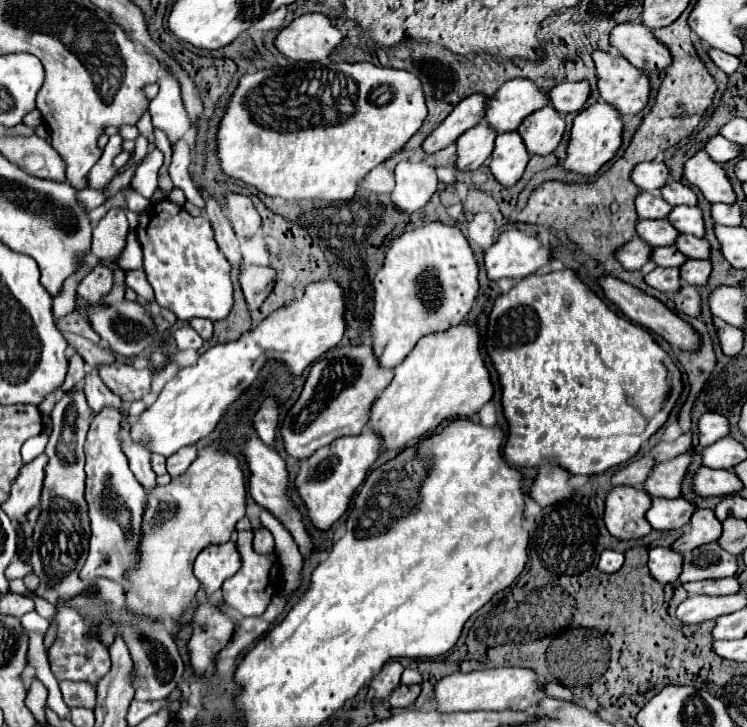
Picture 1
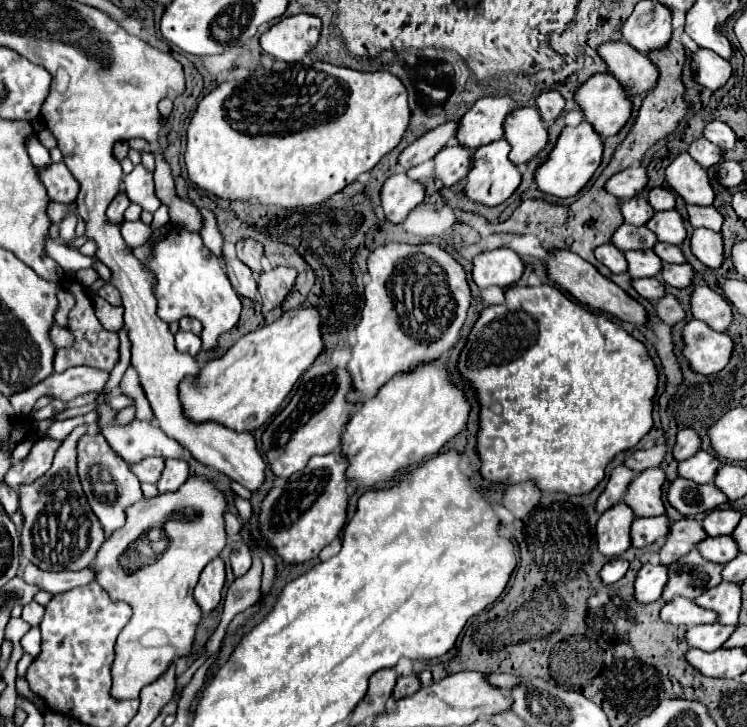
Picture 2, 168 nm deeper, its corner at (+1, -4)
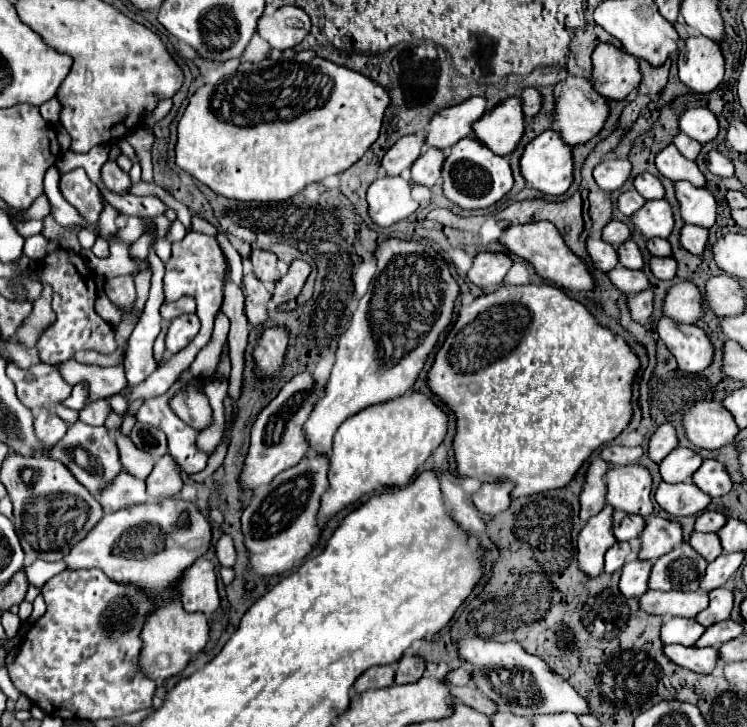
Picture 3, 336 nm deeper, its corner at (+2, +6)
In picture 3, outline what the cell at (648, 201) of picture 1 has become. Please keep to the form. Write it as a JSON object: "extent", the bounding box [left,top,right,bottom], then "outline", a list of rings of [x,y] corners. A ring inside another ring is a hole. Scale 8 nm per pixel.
{"extent":[617,190,647,218],"outline":[[[637,190],[623,192],[623,194],[619,196],[619,200],[617,200],[617,204],[619,204],[619,212],[621,212],[623,216],[627,216],[627,218],[631,218],[631,216],[633,216],[645,202],[647,202],[647,200],[645,200]]]}

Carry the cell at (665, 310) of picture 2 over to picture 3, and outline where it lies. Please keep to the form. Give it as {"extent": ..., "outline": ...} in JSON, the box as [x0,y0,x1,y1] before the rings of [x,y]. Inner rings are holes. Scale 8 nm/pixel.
{"extent":[629,290,653,322],"outline":[[[643,290],[629,298],[631,318],[637,322],[647,322],[653,314],[653,290]]]}

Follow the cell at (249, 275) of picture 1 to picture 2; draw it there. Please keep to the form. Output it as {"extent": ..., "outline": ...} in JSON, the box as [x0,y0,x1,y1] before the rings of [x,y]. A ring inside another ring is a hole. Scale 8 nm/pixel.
{"extent":[258,268,298,312],"outline":[[[274,268],[272,272],[262,272],[260,274],[260,284],[258,284],[258,292],[262,298],[262,312],[270,312],[272,308],[280,306],[286,296],[290,294],[290,290],[296,284],[296,276],[298,272],[294,268]]]}

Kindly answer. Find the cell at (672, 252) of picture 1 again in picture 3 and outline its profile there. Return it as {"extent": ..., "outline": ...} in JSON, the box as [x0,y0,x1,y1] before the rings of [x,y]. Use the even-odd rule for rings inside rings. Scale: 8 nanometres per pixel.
{"extent":[617,240,645,270],"outline":[[[633,240],[623,242],[623,244],[619,246],[617,254],[619,254],[619,262],[621,262],[621,266],[625,266],[625,268],[639,270],[639,268],[643,268],[643,264],[645,264],[645,262],[643,262],[643,254],[641,254],[639,246],[637,246]]]}

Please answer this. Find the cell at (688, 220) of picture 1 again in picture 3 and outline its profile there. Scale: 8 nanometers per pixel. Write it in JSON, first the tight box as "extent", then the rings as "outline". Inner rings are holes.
{"extent":[631,198,675,240],"outline":[[[665,198],[645,202],[643,208],[631,218],[631,222],[647,240],[649,238],[667,238],[675,224],[671,204]]]}

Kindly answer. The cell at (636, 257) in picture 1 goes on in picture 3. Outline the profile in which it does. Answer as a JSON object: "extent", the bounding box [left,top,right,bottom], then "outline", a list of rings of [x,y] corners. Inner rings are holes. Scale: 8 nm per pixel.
{"extent":[587,236,619,272],"outline":[[[593,236],[587,238],[587,252],[589,252],[593,264],[603,272],[613,270],[619,262],[617,260],[617,250],[609,242],[605,242],[603,238],[593,238]]]}

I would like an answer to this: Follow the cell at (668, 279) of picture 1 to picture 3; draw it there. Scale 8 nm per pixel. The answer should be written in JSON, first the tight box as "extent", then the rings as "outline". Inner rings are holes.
{"extent":[609,268,651,294],"outline":[[[613,268],[609,272],[611,282],[625,294],[637,294],[641,290],[647,290],[651,284],[643,270],[627,270],[627,268]]]}

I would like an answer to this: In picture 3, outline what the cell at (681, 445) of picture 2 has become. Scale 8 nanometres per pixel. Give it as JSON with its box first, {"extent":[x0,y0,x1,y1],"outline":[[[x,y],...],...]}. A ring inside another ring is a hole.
{"extent":[649,424,679,462],"outline":[[[661,424],[657,428],[657,432],[649,440],[649,458],[655,460],[655,462],[661,462],[669,452],[675,450],[675,446],[679,446],[679,438],[677,438],[675,426]]]}

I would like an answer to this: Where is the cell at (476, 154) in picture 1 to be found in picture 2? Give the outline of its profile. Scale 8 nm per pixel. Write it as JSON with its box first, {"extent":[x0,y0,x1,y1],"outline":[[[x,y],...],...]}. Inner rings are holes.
{"extent":[434,144,472,186],"outline":[[[454,144],[446,146],[434,156],[434,176],[444,184],[444,186],[454,186],[460,182],[470,168],[470,156],[472,150]]]}

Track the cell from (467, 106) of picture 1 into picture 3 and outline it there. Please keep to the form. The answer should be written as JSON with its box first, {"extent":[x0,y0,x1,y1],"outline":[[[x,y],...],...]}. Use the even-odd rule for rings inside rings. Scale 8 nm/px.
{"extent":[381,132,425,176],"outline":[[[425,132],[423,134],[407,134],[399,138],[383,156],[381,166],[389,176],[399,176],[403,170],[411,168],[411,164],[421,156],[425,146]]]}

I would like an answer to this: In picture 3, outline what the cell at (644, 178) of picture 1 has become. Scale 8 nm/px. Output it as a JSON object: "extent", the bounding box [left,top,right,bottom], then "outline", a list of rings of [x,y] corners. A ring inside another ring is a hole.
{"extent":[593,158,633,192],"outline":[[[607,158],[593,170],[593,178],[595,178],[595,182],[599,184],[601,190],[615,192],[629,180],[631,170],[633,170],[633,164],[629,160]]]}

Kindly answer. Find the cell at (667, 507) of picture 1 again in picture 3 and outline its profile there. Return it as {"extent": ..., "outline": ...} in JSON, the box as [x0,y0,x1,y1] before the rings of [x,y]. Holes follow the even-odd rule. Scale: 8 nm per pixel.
{"extent":[615,512,645,540],"outline":[[[615,512],[615,538],[617,540],[631,540],[641,536],[645,528],[645,518],[627,514],[627,512]]]}

